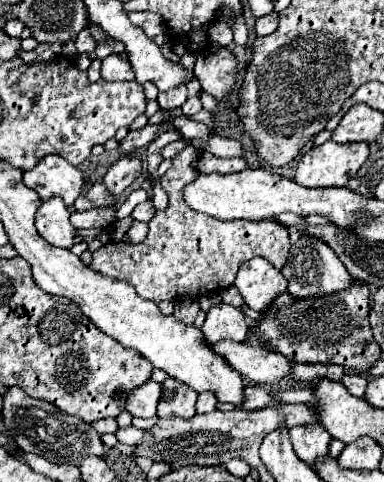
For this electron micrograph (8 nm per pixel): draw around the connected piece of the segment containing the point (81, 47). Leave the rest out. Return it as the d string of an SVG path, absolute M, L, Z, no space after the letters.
M85 30L85 32L81 32L79 36L77 36L77 40L75 40L75 48L77 48L77 54L89 54L89 52L93 52L95 50L95 40L89 36L89 30Z

